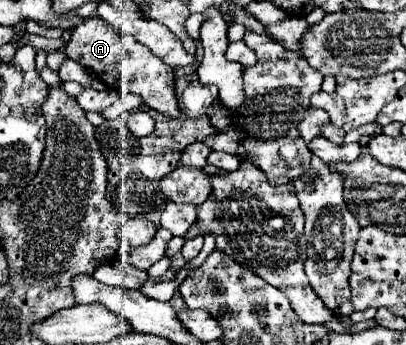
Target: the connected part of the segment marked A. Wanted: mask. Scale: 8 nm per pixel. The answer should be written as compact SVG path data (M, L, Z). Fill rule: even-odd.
M89 17L83 23L75 25L75 31L71 31L71 39L67 41L65 53L69 59L89 69L95 77L101 77L101 81L109 89L115 89L117 85L119 93L141 95L145 105L161 111L165 117L179 117L173 87L173 69L163 61L159 61L145 45L135 41L131 35L111 29L111 25L107 25L107 21L103 21L101 17Z

